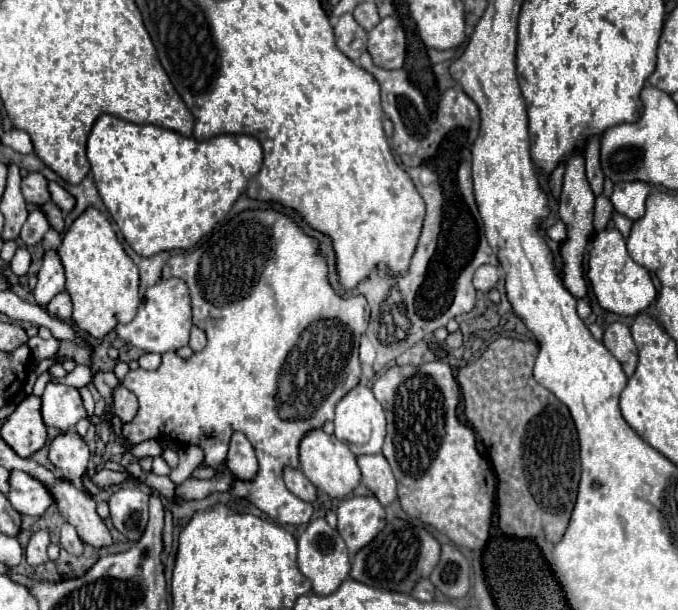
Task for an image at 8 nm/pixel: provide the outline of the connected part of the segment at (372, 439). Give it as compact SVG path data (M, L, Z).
M357 384L349 394L345 394L335 406L335 436L345 442L355 456L361 454L379 454L385 442L385 412L371 388L365 384Z

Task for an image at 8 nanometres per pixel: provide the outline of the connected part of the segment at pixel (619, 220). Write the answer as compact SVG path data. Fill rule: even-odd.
M613 214L613 220L615 220L615 226L617 226L617 230L623 234L623 238L627 238L629 236L629 232L631 232L631 226L633 226L633 220L629 220L627 216L621 216L621 214Z

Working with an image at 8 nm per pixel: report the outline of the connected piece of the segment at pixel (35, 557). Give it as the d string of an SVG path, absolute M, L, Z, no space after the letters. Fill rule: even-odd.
M39 530L31 536L27 548L25 548L25 558L31 566L39 566L39 564L45 564L49 562L47 558L47 546L49 546L49 534Z

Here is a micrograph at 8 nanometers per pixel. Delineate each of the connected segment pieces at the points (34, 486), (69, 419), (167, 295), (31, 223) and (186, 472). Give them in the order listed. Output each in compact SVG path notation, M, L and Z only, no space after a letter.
M13 470L11 474L11 490L7 498L17 512L29 516L41 516L55 502L55 496L43 482L21 470Z
M47 382L45 392L41 396L41 416L45 426L53 426L57 430L71 430L75 424L87 416L79 390Z
M169 278L169 280L159 280L155 286L151 286L145 292L137 316L129 324L119 324L115 330L125 342L141 348L143 352L163 354L187 346L191 326L193 322L191 322L191 302L189 302L187 286L179 278Z
M35 208L33 212L29 212L27 222L23 224L21 240L23 240L27 246L33 246L33 244L41 242L41 238L45 236L47 230L49 230L49 222L47 222L45 214L41 212L41 208Z
M193 446L181 448L181 450L179 450L179 464L177 464L177 466L171 470L171 474L169 474L171 482L173 482L173 484L185 482L185 480L193 474L193 470L201 464L201 460L203 460L201 448L193 448Z

